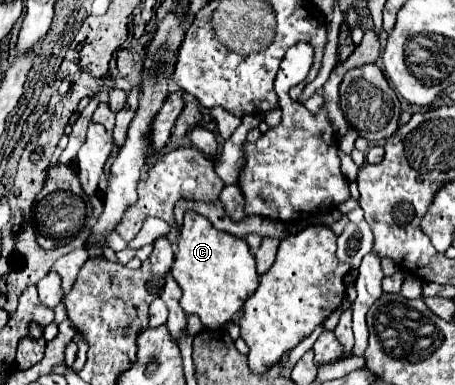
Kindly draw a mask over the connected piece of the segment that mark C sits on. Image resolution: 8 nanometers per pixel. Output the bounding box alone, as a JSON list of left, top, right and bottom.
[171,211,259,329]

